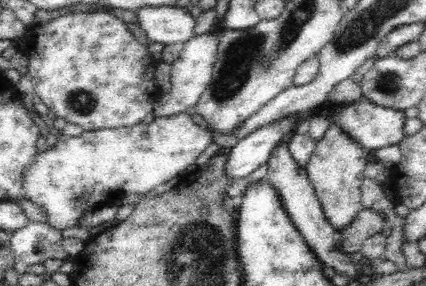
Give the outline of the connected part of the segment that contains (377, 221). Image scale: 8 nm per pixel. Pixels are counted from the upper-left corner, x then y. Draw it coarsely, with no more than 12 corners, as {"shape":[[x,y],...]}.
{"shape":[[375,209],[359,211],[339,231],[343,252],[360,250],[362,242],[385,228]]}

